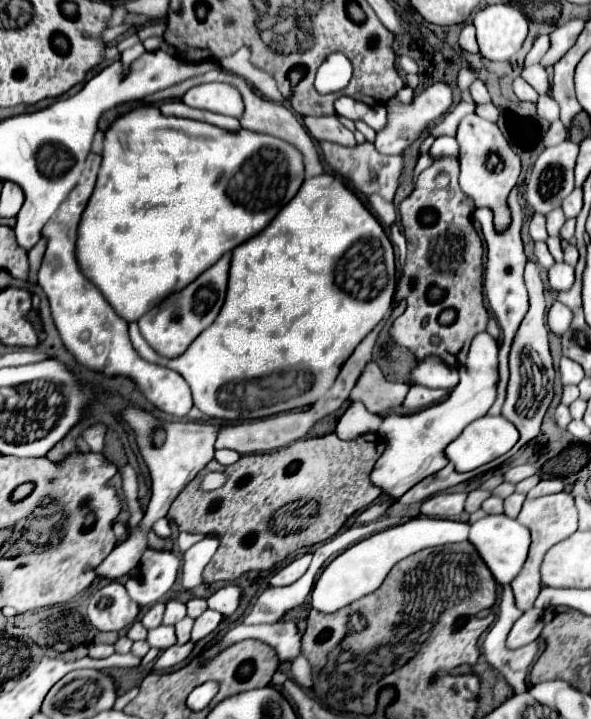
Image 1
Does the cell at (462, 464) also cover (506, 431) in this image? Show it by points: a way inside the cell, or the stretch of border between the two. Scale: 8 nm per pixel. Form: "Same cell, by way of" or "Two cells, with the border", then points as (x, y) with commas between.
Same cell, by way of (485, 443)

